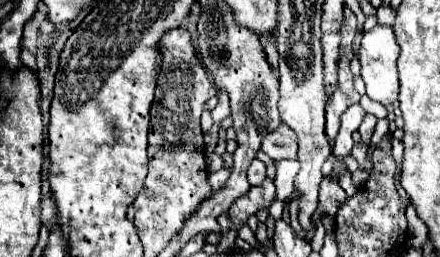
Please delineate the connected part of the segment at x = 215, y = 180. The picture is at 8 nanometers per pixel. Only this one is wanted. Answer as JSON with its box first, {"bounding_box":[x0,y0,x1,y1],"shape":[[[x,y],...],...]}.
{"bounding_box":[208,168,230,190],"shape":[[[222,168],[218,170],[218,172],[210,172],[208,176],[210,176],[210,186],[212,186],[214,190],[218,190],[218,188],[222,188],[222,186],[224,186],[224,182],[228,180],[230,169]]]}

